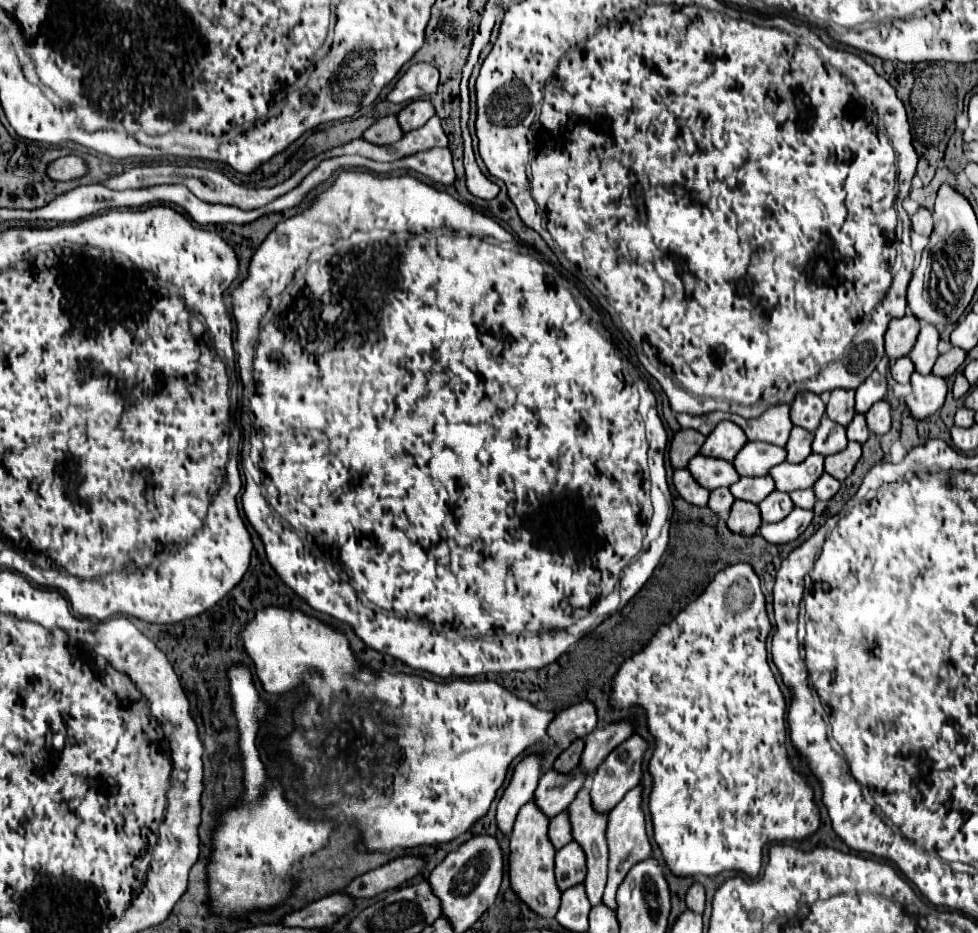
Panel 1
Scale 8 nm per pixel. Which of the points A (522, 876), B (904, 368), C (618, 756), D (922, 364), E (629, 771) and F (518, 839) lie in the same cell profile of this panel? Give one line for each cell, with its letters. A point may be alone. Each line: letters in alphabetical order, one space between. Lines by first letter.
A F
B
C E
D

